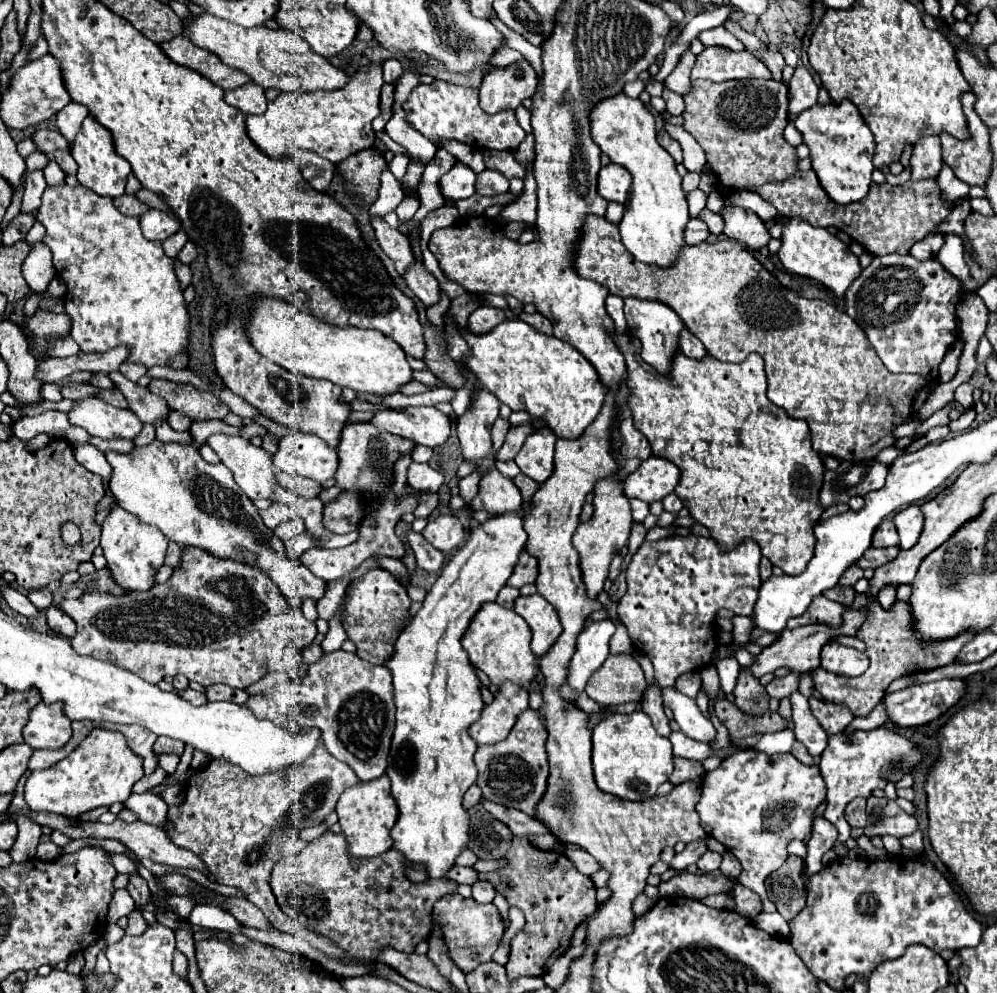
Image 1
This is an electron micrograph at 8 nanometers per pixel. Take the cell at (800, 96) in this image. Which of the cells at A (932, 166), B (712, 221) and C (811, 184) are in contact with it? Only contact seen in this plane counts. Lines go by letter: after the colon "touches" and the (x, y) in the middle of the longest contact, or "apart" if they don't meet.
A: apart
B: apart
C: apart

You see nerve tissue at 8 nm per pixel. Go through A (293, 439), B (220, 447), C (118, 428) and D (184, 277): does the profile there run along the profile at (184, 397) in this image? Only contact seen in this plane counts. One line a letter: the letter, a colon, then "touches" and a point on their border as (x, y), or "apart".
A: apart
B: apart
C: apart
D: apart

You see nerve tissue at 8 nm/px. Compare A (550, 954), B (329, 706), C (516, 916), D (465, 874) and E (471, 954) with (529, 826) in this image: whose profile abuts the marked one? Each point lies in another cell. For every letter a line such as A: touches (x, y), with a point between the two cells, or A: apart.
A: touches (520, 835)
B: apart
C: apart
D: apart
E: apart

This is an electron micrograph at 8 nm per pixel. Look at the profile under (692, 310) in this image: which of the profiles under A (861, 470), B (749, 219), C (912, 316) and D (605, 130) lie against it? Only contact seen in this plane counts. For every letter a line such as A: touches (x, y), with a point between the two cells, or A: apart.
A: touches (857, 460)
B: touches (738, 242)
C: touches (878, 354)
D: touches (645, 262)

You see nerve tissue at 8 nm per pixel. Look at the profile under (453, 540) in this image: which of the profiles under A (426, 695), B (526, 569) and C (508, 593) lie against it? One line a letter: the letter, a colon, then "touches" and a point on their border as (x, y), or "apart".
A: touches (461, 546)
B: apart
C: apart

